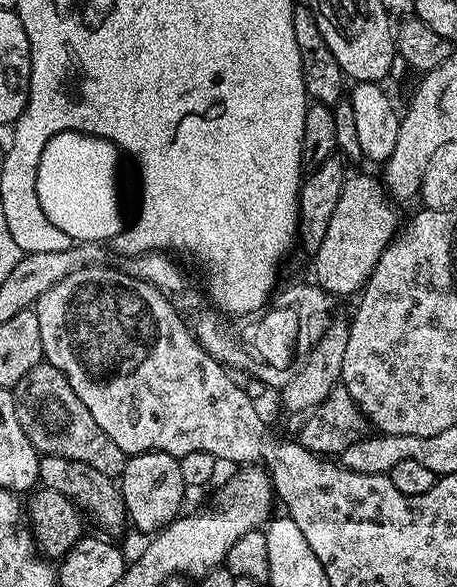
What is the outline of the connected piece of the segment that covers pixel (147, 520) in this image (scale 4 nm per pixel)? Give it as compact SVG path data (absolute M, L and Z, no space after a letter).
M136 452L127 459L120 477L122 501L126 507L126 514L131 525L135 524L142 532L157 534L179 517L183 511L182 499L188 495L184 482L184 474L180 474L180 459L172 454L163 452Z

